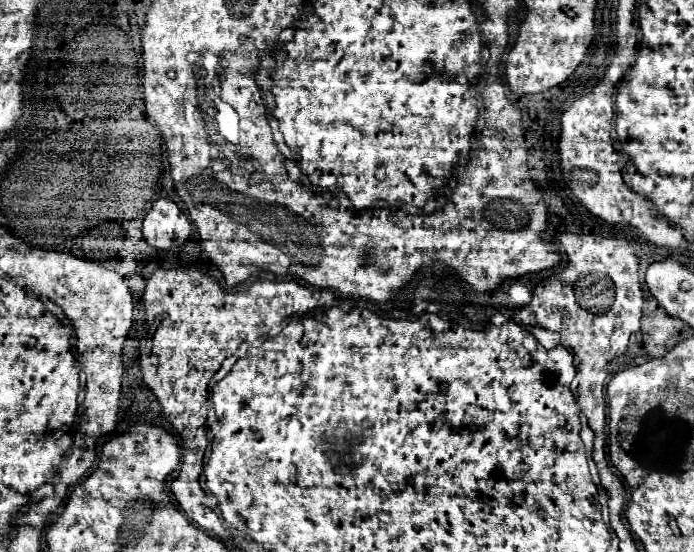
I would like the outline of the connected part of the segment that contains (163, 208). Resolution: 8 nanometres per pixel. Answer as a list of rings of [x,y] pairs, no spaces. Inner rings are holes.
[[[159,198],[143,218],[143,238],[149,246],[159,250],[171,250],[181,246],[191,234],[191,222],[181,208],[169,200]]]

